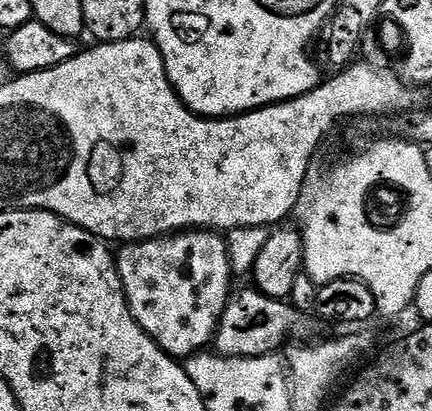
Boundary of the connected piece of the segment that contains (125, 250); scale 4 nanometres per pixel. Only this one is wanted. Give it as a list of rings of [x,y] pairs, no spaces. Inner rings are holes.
[[[193,229],[191,231],[177,231],[171,235],[162,235],[158,239],[141,239],[138,243],[125,243],[119,248],[116,255],[116,267],[120,270],[120,280],[124,286],[124,295],[128,298],[128,307],[132,310],[132,316],[136,318],[136,324],[151,337],[151,339],[160,346],[167,355],[175,357],[177,360],[184,361],[189,357],[203,352],[204,347],[213,342],[216,337],[216,327],[220,324],[220,319],[224,315],[224,310],[228,304],[228,296],[233,290],[234,272],[232,270],[232,262],[230,261],[230,253],[228,252],[228,240],[223,234],[215,231],[202,231]]]

